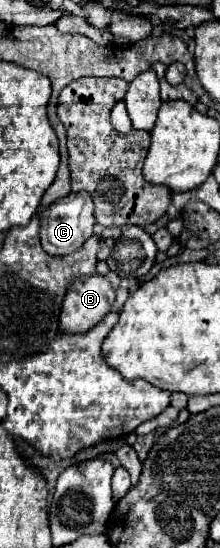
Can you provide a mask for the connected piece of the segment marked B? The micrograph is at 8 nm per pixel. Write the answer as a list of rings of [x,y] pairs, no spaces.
[[[93,275],[75,281],[63,301],[59,317],[61,331],[67,335],[87,333],[113,311],[113,303],[115,291],[107,277]]]

